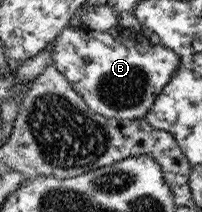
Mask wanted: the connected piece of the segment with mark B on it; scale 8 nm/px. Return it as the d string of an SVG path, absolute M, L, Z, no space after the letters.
M69 25L51 42L51 49L52 64L67 78L89 109L106 119L144 118L180 62L174 51L161 44L153 44L140 32L119 25L107 31L90 30L87 27L73 28Z

